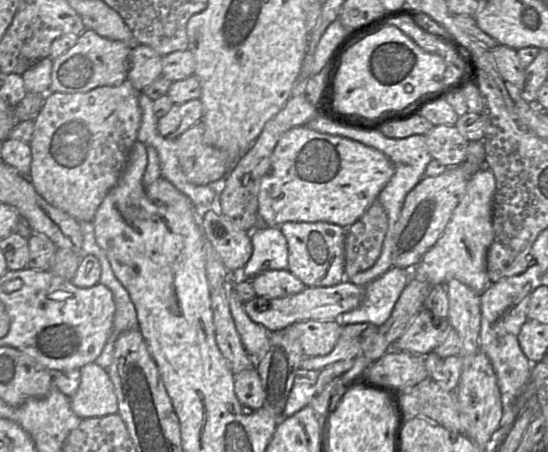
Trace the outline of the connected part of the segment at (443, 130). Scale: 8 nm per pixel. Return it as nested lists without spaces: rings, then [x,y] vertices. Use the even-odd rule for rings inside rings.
[[[438,125],[425,135],[428,151],[447,167],[465,161],[469,141],[457,130],[455,125]]]

